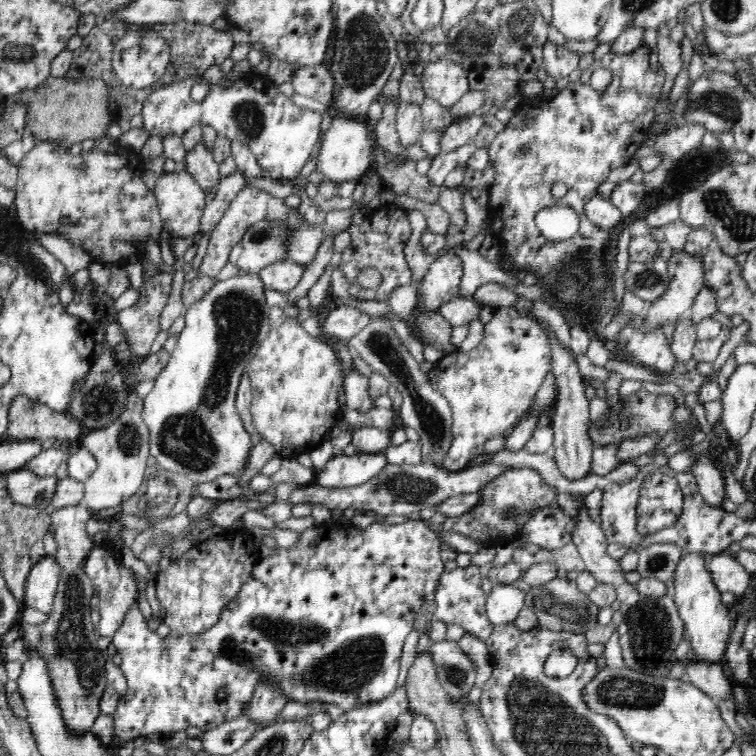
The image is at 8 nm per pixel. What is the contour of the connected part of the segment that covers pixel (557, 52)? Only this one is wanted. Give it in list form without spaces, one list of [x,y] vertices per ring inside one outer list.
[[[547,41],[543,46],[542,64],[541,76],[550,75],[561,79],[579,66],[579,53],[571,52],[564,45]]]

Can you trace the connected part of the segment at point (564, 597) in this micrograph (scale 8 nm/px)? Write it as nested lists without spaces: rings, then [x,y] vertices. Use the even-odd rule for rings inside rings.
[[[553,578],[541,587],[531,587],[525,598],[525,607],[528,607],[537,616],[539,626],[557,634],[572,632],[585,634],[598,625],[599,607],[590,601],[588,595],[583,594],[575,581],[564,578]]]

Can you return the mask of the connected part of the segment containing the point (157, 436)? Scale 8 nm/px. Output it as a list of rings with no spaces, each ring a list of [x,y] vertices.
[[[241,269],[239,272],[236,277],[216,282],[204,298],[185,310],[186,327],[179,334],[168,365],[156,378],[154,389],[143,402],[142,418],[148,427],[150,455],[156,458],[156,466],[183,474],[196,484],[216,480],[223,474],[244,471],[253,449],[235,399],[242,376],[270,334],[272,325],[268,316],[271,308],[266,303],[264,284],[258,272]]]

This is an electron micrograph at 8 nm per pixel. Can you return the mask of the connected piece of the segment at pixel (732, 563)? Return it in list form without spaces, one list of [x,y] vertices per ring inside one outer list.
[[[729,551],[709,555],[706,559],[712,582],[720,593],[731,592],[737,599],[742,599],[753,575]]]

